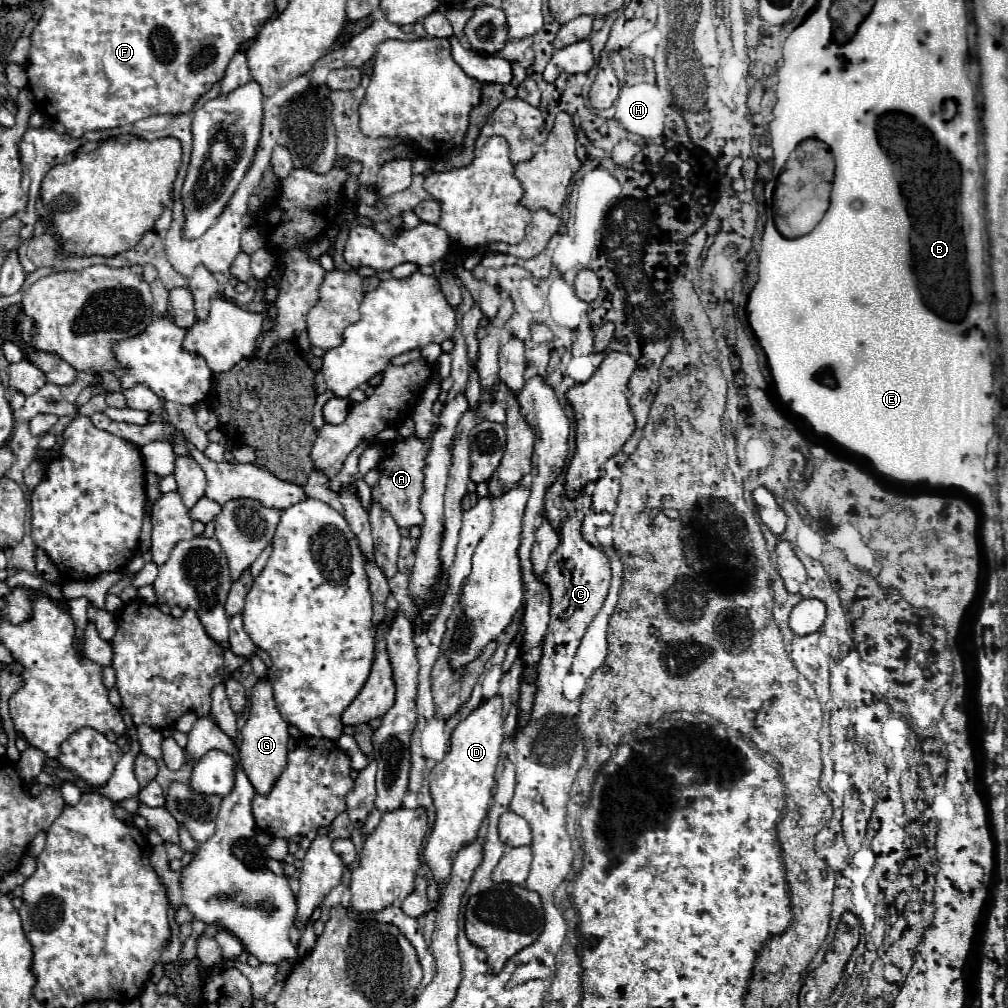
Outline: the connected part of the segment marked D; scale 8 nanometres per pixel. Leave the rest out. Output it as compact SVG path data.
M501 697L483 701L467 719L463 719L453 735L447 757L429 773L429 791L435 805L435 823L425 843L423 857L433 871L437 883L447 883L457 851L477 839L477 833L487 817L495 771L501 759L503 715Z

